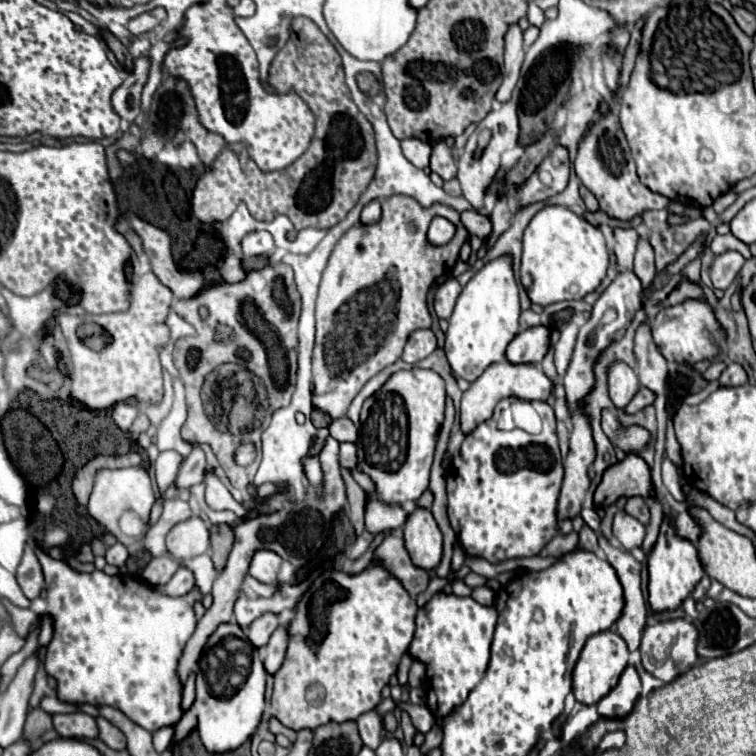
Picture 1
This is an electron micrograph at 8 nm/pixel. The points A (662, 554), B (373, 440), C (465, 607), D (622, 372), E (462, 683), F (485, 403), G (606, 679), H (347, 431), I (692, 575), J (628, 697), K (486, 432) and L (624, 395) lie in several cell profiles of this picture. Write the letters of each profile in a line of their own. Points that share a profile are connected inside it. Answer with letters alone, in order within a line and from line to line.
A I
B
C E
D L
F
G
H
J
K

